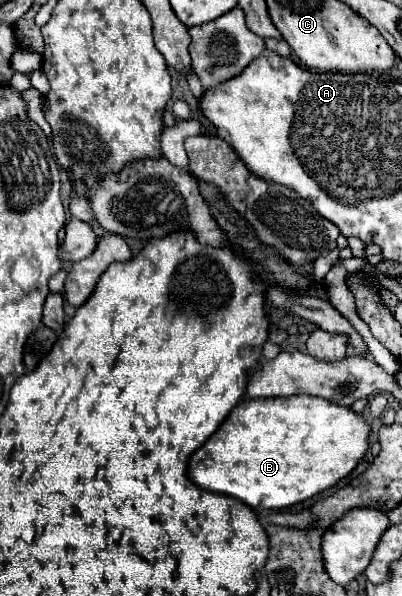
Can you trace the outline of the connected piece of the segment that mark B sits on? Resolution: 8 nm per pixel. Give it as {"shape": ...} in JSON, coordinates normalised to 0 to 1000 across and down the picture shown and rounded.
{"shape":[[[786,664],[647,668],[592,678],[542,728],[532,728],[473,768],[473,802],[517,826],[562,829],[627,852],[697,856],[756,842],[861,802],[915,758],[920,711],[871,685],[821,678]]]}

